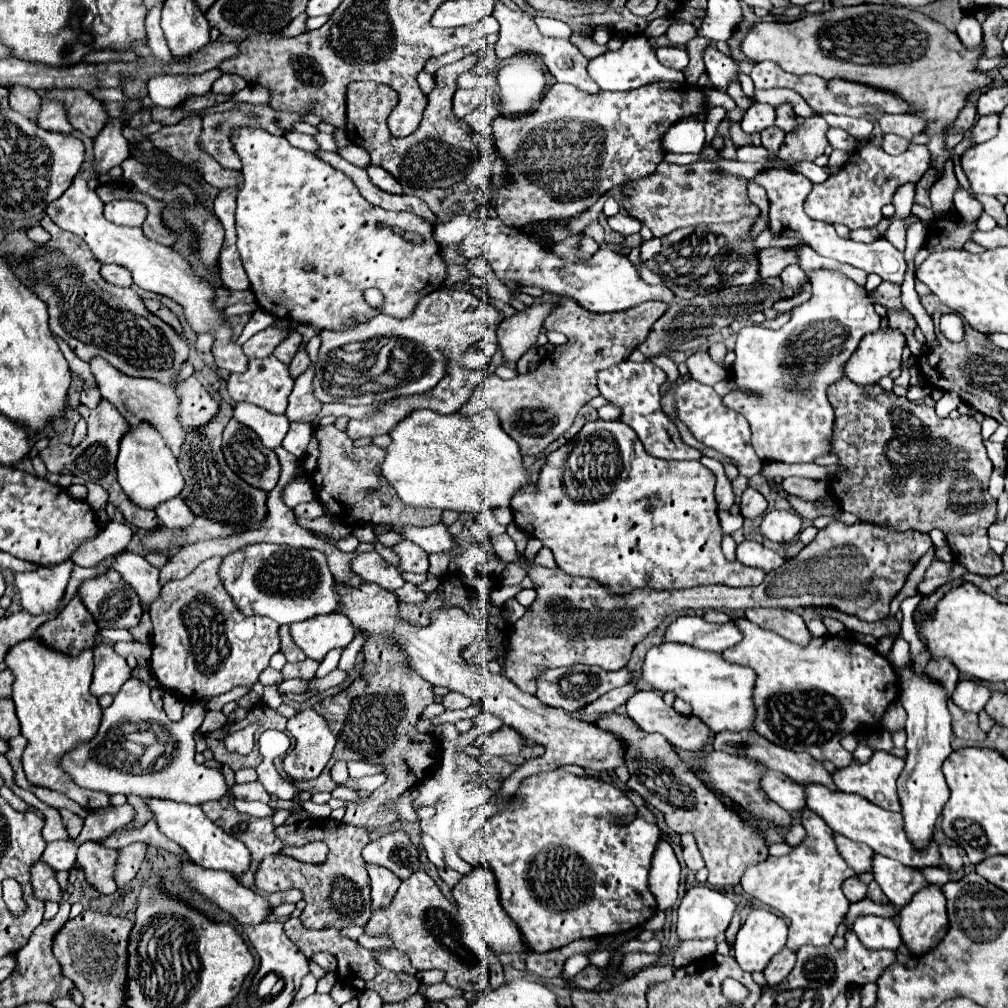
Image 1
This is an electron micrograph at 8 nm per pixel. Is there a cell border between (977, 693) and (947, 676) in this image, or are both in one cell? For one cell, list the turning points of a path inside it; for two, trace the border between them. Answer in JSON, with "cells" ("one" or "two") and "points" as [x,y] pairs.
{"cells":"two","points":[[949,696],[953,695],[953,692],[957,687],[958,681],[960,681],[962,677]]}

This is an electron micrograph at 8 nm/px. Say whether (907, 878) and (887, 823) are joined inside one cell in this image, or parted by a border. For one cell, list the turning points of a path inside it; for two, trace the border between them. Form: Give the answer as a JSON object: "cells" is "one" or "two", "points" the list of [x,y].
{"cells":"two","points":[[874,853],[882,854],[887,856],[887,858],[898,860],[905,866],[918,869]]}

